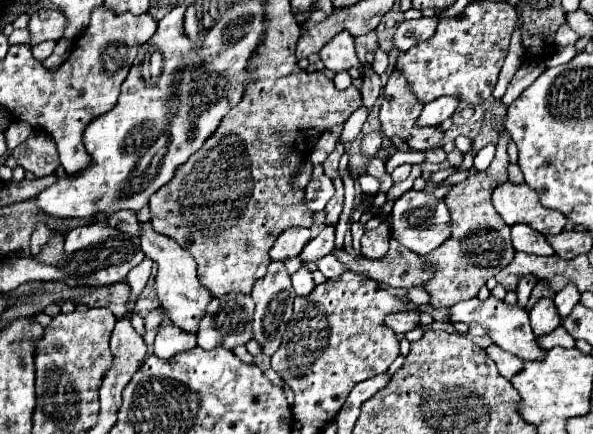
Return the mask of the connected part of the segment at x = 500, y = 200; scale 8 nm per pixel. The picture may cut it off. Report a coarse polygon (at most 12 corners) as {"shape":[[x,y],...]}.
{"shape":[[504,182],[492,202],[508,226],[560,234],[562,212],[544,208],[528,184]]}

